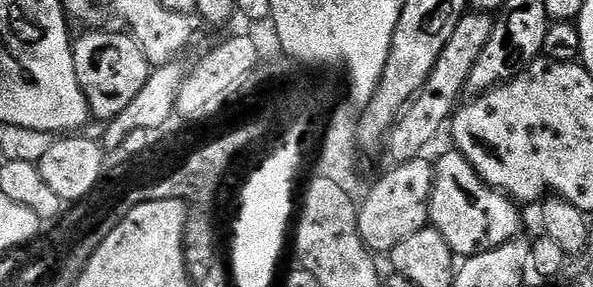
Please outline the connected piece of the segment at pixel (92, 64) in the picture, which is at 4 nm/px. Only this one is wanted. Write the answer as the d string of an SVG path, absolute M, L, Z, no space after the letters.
M84 30L79 37L75 37L72 45L72 57L74 58L74 70L78 74L78 86L82 88L82 94L88 103L88 111L97 121L107 122L112 120L146 86L150 65L146 54L138 46L138 42L132 39L127 31L124 32L100 32L104 30Z

